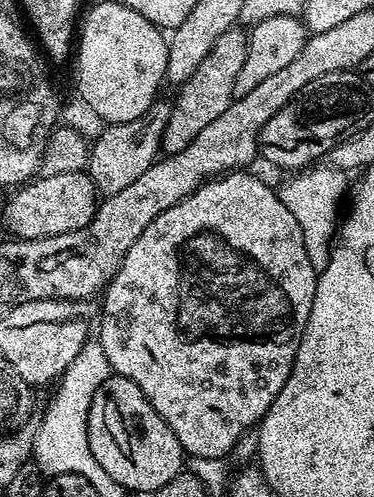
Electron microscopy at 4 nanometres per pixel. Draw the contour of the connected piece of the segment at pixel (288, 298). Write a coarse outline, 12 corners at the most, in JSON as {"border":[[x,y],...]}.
{"border":[[241,169],[146,225],[98,338],[185,452],[290,377],[302,228]]}

